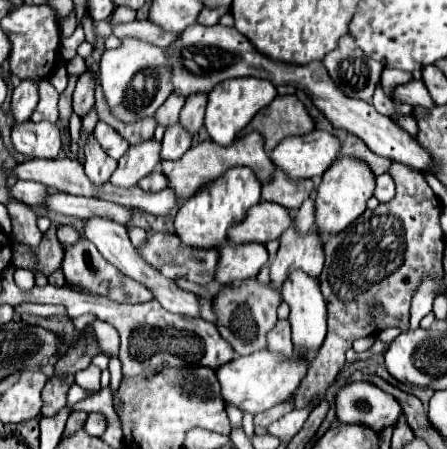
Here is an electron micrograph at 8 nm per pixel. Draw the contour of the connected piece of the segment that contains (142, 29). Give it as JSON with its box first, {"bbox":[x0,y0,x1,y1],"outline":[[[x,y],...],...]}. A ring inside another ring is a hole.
{"bbox":[113,19,177,49],"outline":[[[135,19],[129,23],[117,23],[117,25],[113,25],[113,35],[119,39],[133,35],[133,37],[145,39],[149,43],[155,43],[163,49],[167,49],[173,41],[177,41],[177,33],[165,33],[165,29],[157,29],[157,25],[153,25],[153,21],[149,21],[149,19]]]}

